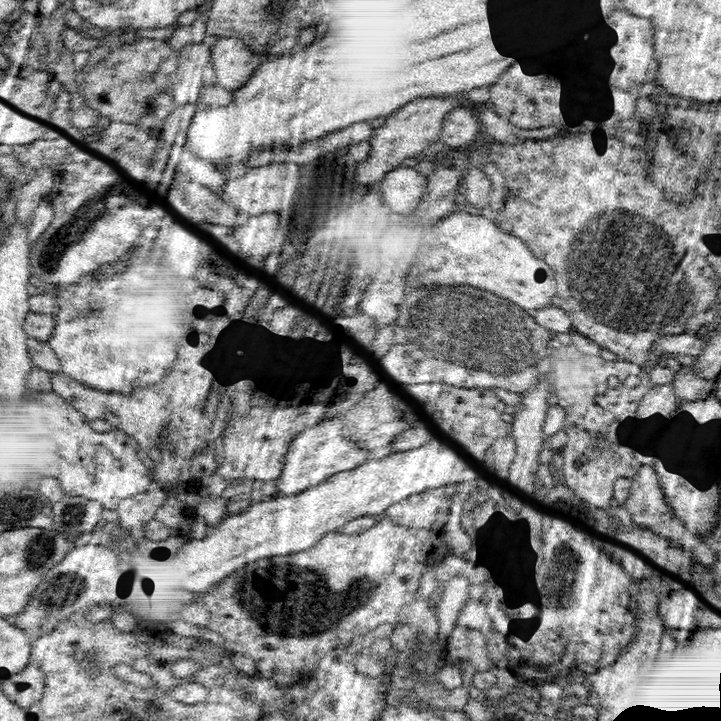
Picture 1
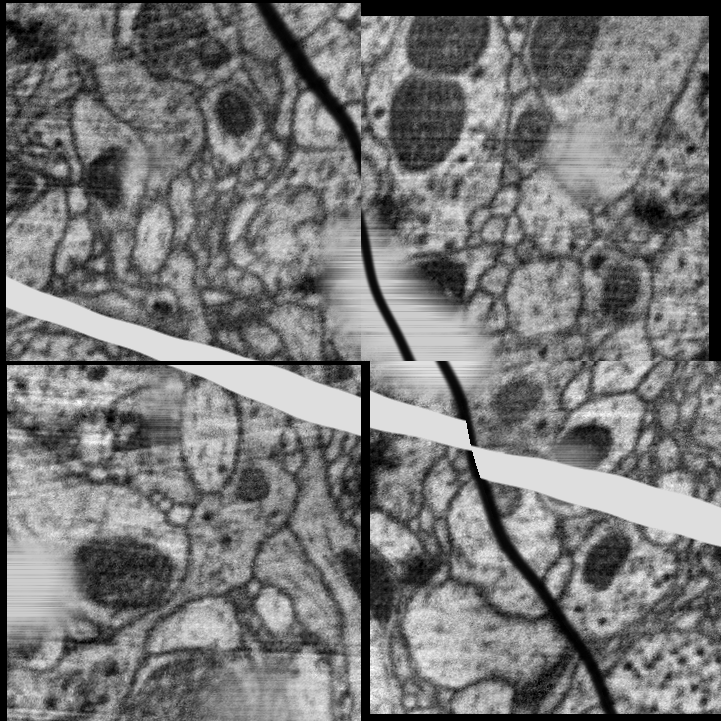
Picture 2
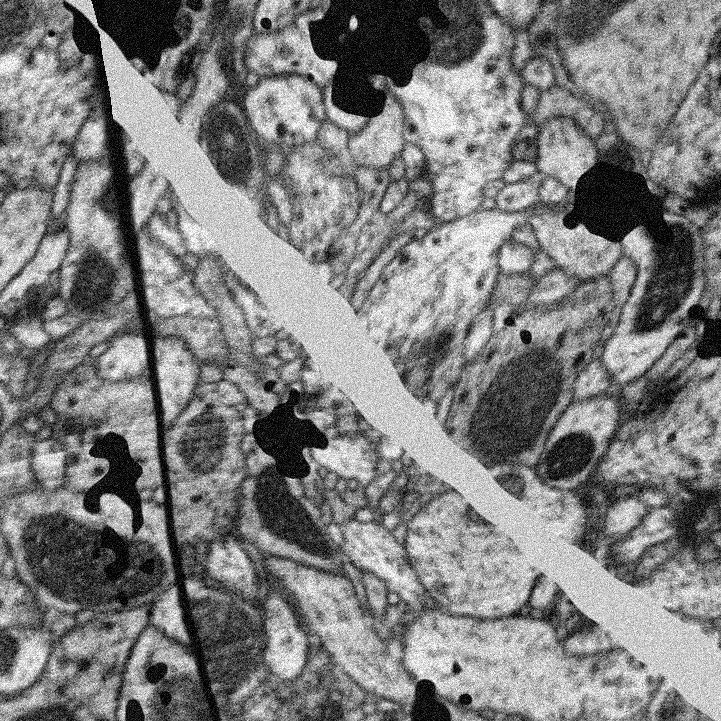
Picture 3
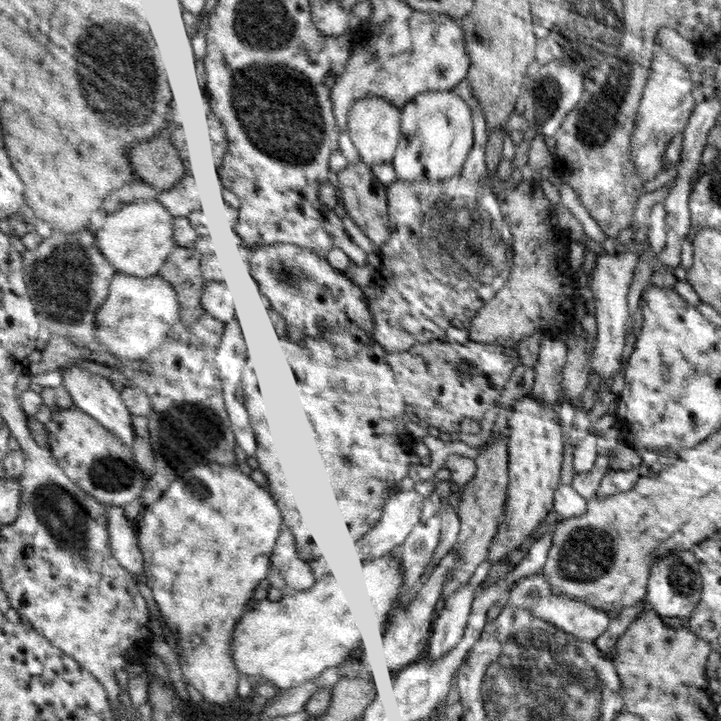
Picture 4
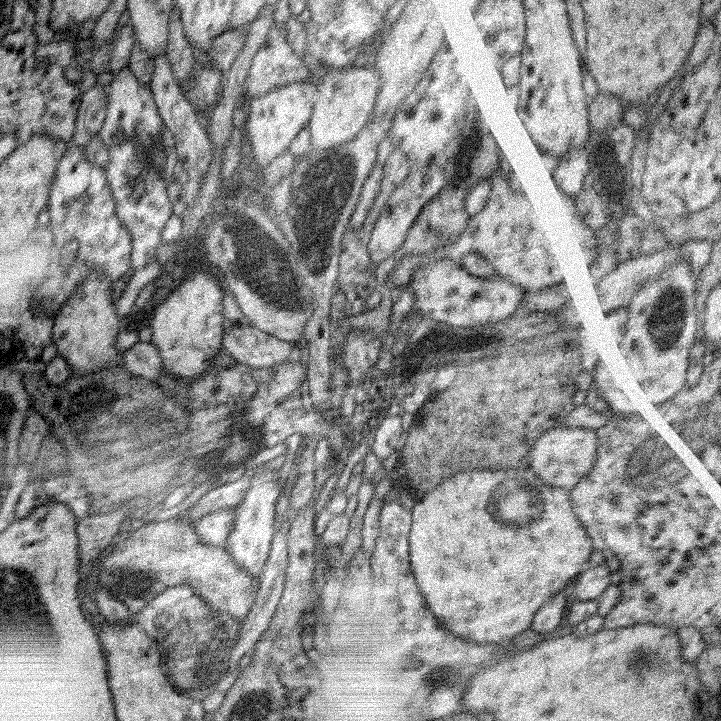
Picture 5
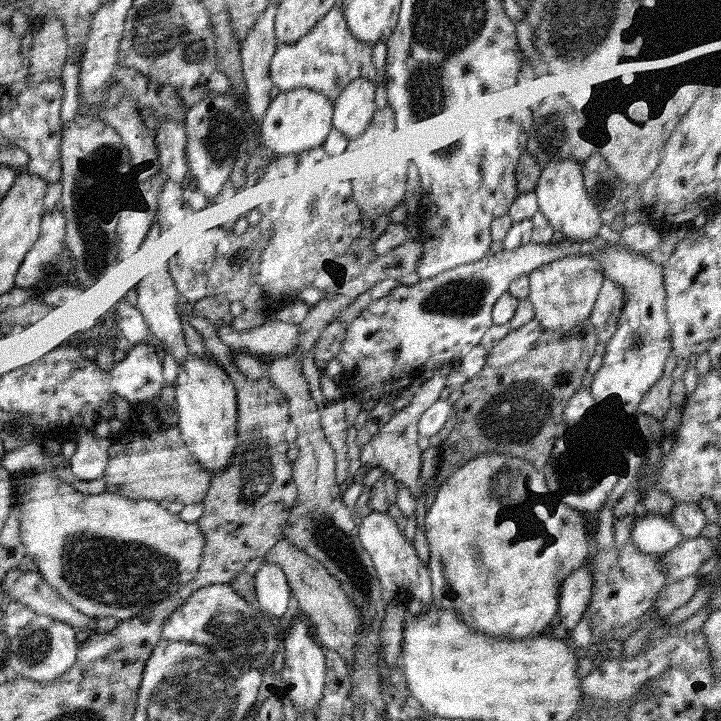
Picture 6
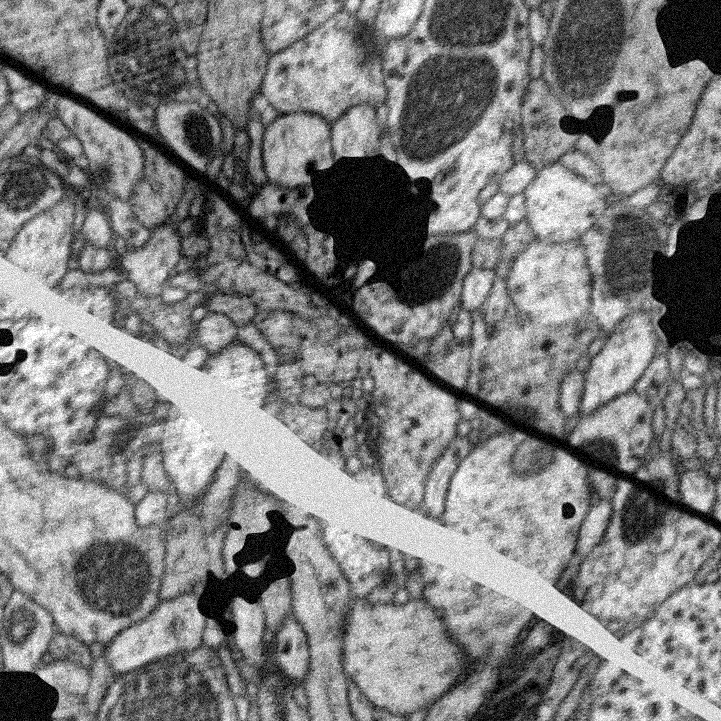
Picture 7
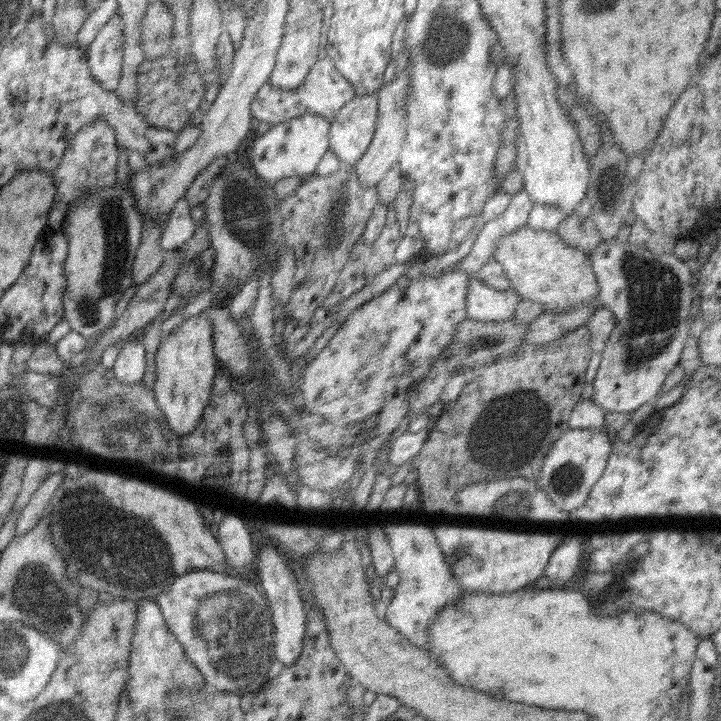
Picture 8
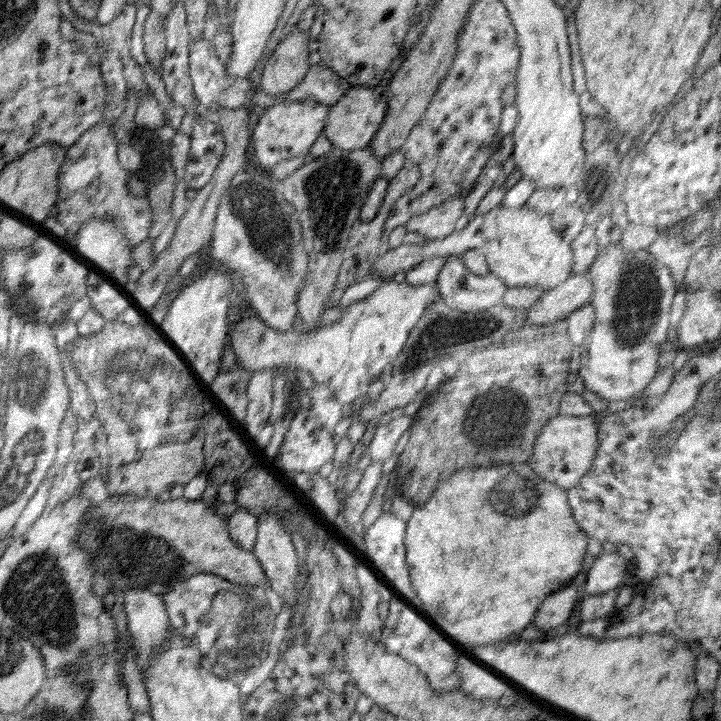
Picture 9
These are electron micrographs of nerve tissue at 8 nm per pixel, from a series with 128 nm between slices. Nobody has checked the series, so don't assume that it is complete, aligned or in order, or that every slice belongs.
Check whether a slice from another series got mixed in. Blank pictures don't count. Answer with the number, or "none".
1

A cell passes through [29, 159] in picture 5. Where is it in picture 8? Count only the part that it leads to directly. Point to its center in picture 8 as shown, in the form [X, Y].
[8, 235]

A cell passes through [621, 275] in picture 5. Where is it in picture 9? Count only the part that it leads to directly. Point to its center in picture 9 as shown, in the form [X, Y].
[557, 305]

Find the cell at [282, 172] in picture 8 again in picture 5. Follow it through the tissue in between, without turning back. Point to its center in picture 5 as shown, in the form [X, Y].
[274, 119]

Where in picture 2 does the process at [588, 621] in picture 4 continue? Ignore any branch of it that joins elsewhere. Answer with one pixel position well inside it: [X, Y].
[207, 624]

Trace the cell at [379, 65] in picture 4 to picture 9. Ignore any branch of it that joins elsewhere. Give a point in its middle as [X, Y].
[212, 85]

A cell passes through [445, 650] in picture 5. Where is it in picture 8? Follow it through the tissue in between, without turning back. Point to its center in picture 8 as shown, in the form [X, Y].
[425, 587]

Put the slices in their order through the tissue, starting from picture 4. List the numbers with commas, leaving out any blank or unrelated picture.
4, 7, 2, 6, 3, 8, 9, 5

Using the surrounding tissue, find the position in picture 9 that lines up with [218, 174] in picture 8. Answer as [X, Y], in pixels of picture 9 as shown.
[214, 159]

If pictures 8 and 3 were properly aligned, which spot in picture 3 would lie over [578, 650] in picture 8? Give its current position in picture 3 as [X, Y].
[558, 671]

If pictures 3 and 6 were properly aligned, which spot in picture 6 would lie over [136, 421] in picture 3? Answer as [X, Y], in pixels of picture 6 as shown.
[165, 434]

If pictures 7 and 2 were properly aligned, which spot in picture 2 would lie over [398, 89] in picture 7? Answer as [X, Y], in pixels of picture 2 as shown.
[379, 106]

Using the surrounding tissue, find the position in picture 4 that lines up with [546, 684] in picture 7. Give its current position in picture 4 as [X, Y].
[145, 689]

